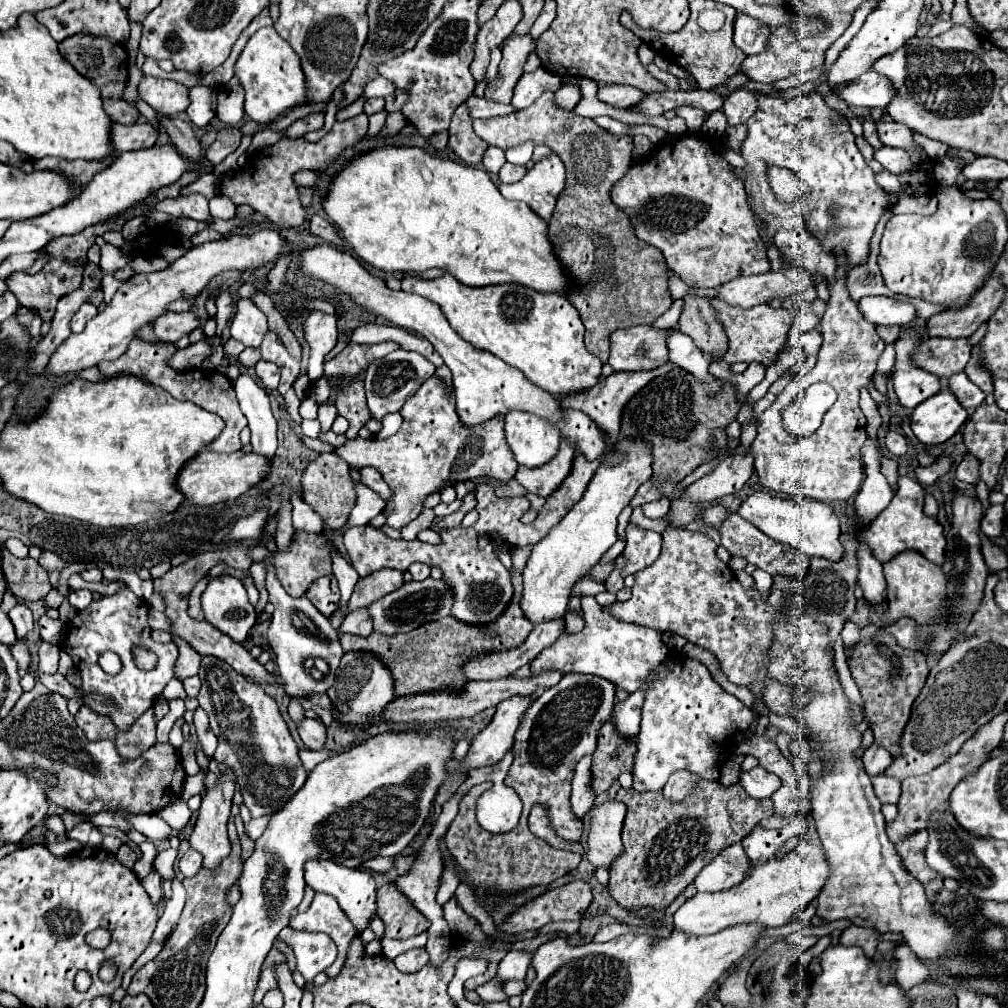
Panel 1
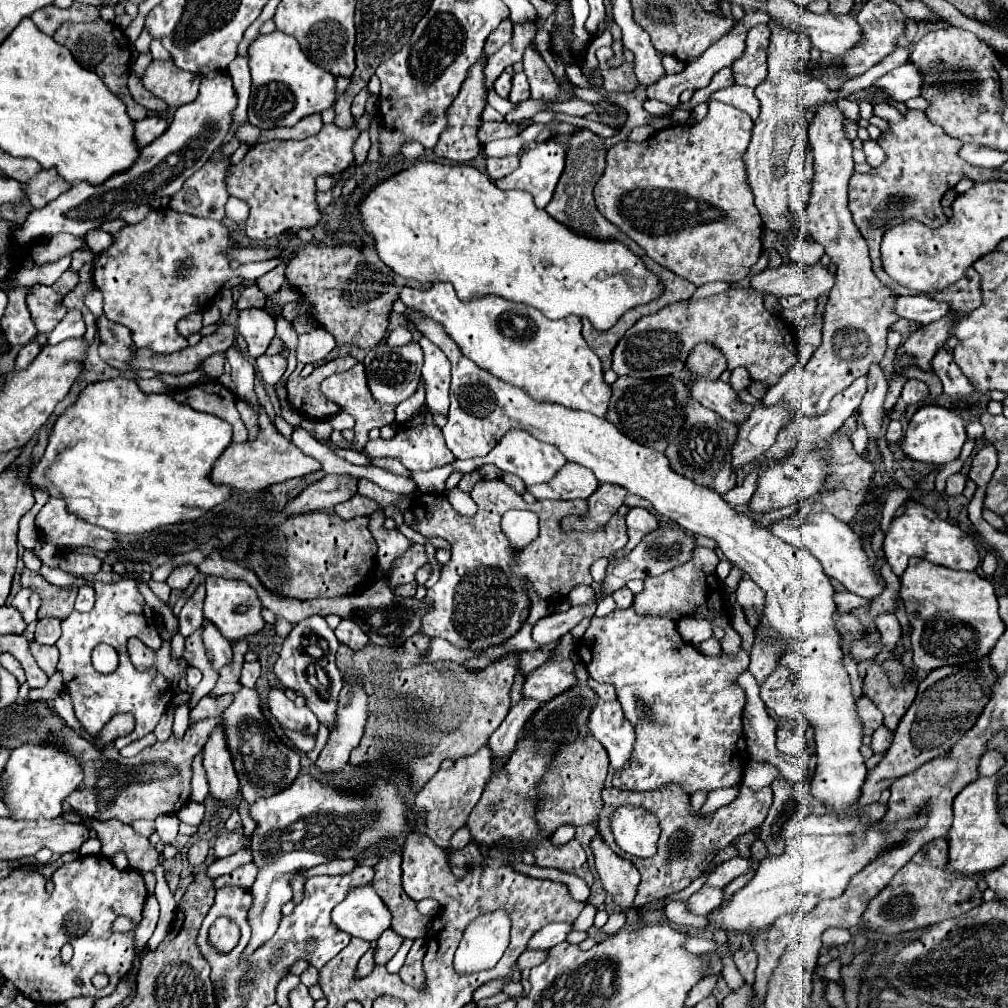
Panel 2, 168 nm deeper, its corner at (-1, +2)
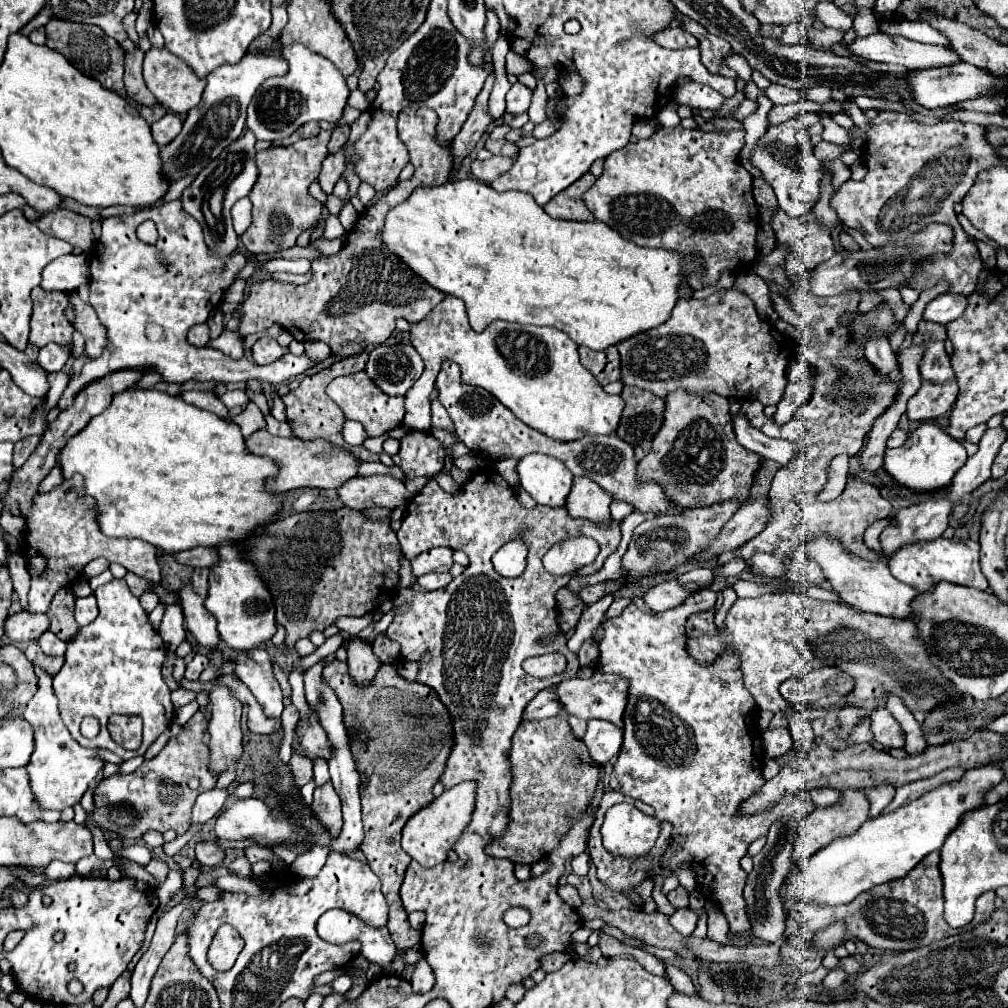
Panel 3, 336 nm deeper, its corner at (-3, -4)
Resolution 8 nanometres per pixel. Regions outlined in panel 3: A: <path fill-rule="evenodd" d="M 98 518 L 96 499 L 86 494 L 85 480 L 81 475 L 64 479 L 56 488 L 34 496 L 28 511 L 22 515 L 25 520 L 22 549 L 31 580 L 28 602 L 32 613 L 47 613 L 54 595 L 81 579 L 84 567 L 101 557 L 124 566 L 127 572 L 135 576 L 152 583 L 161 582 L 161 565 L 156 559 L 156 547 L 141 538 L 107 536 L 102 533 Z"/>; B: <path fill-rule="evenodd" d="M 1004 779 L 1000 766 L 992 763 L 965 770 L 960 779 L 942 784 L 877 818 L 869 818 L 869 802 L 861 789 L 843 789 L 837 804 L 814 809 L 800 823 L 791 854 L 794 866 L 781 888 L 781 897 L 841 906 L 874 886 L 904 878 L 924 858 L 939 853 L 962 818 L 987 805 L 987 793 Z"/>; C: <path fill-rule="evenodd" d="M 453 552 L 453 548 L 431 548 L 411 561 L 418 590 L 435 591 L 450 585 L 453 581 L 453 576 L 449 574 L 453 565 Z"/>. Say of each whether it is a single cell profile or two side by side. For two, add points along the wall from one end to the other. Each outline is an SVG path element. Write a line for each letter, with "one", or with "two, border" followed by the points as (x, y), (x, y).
A: one
B: two, border (869, 818), (853, 833), (834, 839), (805, 861), (794, 864)
C: two, border (448, 572), (428, 572), (417, 577)

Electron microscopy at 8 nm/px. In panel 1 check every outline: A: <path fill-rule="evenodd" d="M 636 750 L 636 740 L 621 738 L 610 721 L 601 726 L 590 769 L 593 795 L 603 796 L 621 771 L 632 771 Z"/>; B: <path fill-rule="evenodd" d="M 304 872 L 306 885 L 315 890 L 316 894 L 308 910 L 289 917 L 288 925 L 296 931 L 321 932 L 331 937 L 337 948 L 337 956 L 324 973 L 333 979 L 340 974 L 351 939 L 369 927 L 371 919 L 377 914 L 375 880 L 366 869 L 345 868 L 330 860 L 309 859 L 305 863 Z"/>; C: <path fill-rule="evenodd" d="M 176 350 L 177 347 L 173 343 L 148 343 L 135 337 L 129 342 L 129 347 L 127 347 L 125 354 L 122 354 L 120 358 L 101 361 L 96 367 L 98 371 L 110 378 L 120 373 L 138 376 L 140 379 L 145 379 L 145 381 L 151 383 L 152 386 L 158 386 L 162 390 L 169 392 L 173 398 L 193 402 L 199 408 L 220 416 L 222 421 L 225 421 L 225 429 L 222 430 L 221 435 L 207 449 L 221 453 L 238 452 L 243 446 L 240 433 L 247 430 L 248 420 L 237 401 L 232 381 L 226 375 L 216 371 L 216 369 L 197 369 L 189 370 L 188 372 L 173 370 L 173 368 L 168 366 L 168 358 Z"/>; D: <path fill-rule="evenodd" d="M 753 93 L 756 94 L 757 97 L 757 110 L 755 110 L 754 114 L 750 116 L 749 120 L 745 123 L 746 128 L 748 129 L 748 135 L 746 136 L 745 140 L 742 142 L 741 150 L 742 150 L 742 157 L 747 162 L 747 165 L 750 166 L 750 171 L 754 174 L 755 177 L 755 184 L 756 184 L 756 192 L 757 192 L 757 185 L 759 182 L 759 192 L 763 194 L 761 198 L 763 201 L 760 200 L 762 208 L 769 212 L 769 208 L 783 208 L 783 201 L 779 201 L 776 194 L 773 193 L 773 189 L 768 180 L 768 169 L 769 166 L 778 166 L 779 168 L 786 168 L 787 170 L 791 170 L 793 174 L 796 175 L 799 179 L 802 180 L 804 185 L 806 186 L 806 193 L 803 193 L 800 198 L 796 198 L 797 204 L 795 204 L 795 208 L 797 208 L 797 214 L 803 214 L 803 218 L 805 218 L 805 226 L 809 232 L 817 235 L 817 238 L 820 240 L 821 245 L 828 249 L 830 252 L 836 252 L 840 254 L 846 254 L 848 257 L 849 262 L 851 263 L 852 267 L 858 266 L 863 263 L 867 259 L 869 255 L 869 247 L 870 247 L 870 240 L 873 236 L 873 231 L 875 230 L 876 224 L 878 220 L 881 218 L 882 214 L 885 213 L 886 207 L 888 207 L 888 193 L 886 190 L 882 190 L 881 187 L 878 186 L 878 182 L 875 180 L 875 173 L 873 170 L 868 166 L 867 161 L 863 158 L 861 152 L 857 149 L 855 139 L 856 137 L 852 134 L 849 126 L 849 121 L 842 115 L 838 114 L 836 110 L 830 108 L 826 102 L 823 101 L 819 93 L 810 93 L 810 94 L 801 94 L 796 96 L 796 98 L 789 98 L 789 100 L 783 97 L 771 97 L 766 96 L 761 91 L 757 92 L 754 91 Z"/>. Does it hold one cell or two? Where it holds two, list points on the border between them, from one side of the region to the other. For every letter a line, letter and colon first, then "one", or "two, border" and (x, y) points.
A: one
B: two, border (316, 892), (320, 891), (332, 895), (358, 933)
C: one
D: one

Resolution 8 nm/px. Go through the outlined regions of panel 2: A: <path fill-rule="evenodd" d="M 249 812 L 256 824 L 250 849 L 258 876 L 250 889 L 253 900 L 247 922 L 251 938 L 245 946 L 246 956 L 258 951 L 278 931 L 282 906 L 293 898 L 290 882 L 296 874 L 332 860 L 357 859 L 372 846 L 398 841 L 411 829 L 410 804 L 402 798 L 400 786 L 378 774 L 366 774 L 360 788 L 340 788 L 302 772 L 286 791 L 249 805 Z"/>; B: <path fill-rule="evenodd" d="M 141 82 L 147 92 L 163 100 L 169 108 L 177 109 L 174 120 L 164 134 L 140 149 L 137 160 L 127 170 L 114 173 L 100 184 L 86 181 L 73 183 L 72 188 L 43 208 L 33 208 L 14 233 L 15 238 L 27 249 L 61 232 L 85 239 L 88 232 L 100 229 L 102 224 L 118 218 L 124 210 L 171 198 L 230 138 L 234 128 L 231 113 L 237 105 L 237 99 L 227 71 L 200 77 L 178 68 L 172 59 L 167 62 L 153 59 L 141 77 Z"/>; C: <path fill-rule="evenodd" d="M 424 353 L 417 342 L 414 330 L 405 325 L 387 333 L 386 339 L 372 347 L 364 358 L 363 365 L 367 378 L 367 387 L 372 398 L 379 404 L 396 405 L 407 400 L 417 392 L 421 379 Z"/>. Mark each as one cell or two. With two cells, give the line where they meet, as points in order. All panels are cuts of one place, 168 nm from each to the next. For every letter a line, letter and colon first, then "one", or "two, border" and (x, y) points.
A: one
B: two, border (201, 77), (196, 97), (192, 101), (176, 108)
C: two, border (415, 337), (398, 346), (387, 344), (384, 340)

